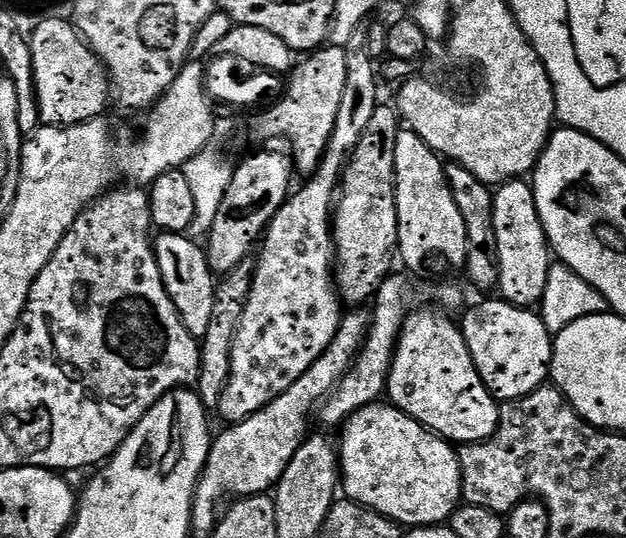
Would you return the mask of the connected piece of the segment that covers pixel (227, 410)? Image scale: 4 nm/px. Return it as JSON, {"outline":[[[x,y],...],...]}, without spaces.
{"outline":[[[366,29],[356,30],[347,41],[345,72],[345,92],[337,112],[337,124],[321,164],[304,181],[307,183],[288,197],[261,239],[249,304],[245,304],[245,312],[233,340],[229,384],[225,386],[217,407],[224,423],[234,424],[253,416],[253,412],[261,412],[265,404],[297,384],[297,380],[301,380],[301,376],[305,376],[305,372],[309,372],[311,365],[323,355],[325,348],[329,348],[333,336],[337,336],[339,325],[343,323],[345,310],[333,273],[333,207],[337,202],[343,171],[347,168],[347,159],[358,148],[365,128],[369,128],[369,120],[373,120],[373,112],[381,104],[381,78],[377,73],[376,59],[369,54]]]}

